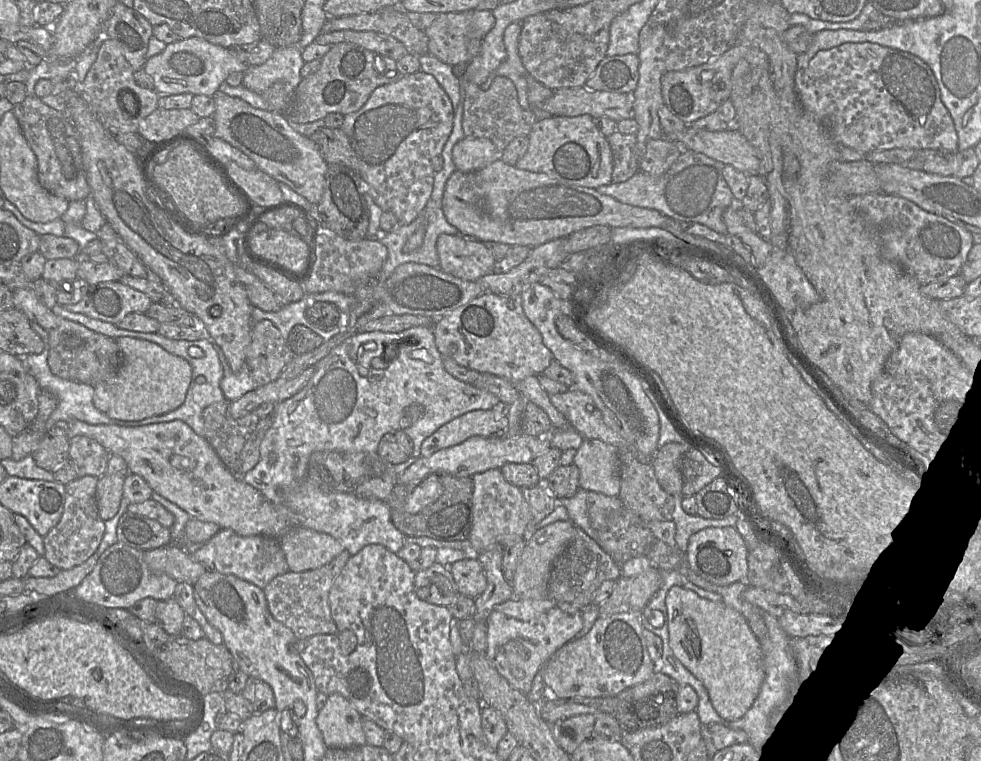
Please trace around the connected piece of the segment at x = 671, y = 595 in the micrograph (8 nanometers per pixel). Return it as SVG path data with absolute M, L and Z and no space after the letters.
M679 586L668 591L666 607L669 643L675 656L702 682L724 722L744 716L764 680L761 643L745 617L722 600L713 602Z

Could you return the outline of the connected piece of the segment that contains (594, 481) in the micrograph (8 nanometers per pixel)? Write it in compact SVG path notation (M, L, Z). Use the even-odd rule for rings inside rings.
M584 438L573 463L580 471L580 488L608 496L619 496L618 448L599 439Z

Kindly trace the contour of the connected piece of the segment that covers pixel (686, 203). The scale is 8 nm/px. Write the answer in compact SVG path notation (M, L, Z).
M682 149L678 159L660 176L638 170L624 182L611 182L597 187L596 190L622 203L654 209L674 220L703 224L715 232L727 235L722 214L727 207L736 203L736 199L724 179L724 166L720 161L702 153Z

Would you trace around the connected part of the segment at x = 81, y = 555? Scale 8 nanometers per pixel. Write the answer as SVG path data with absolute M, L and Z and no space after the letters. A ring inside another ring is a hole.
M83 476L65 485L64 510L59 523L44 537L44 557L61 570L71 569L85 562L98 548L105 531L105 521L98 513L96 486L98 477Z

